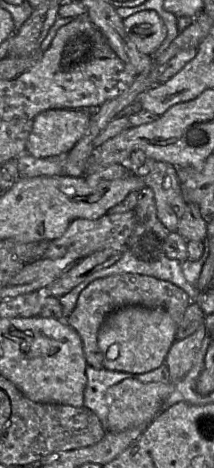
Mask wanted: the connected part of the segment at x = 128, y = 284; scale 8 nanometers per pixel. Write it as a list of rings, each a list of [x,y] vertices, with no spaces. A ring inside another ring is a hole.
[[[121,273],[98,279],[88,285],[79,294],[75,308],[67,319],[67,323],[81,337],[87,365],[95,369],[103,369],[103,356],[98,346],[98,332],[109,314],[129,305],[162,308],[169,313],[173,321],[179,326],[189,304],[190,298],[186,292],[169,281],[137,273]]]

